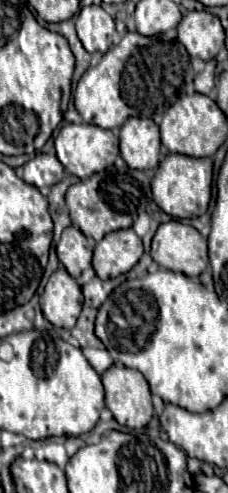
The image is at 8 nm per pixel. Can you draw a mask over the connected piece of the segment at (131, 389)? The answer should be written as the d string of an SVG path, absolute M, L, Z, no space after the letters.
M113 364L107 372L101 374L103 386L105 386L105 404L113 412L113 418L127 428L143 428L153 416L153 404L151 404L151 392L147 380L131 368L125 368L121 364Z

